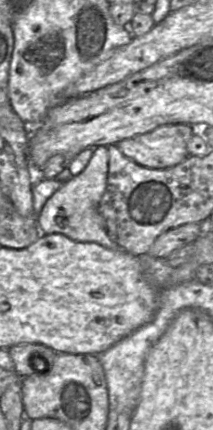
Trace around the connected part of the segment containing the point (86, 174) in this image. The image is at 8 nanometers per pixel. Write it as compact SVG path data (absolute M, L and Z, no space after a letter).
M97 146L86 168L77 176L72 176L45 203L37 216L41 234L63 234L77 242L94 242L107 249L123 250L113 242L106 229L98 207L107 187L109 154L107 146Z

